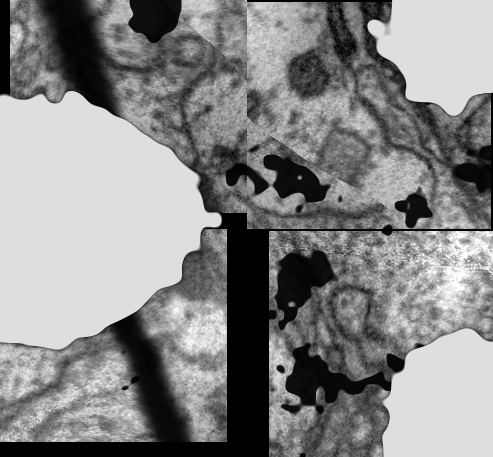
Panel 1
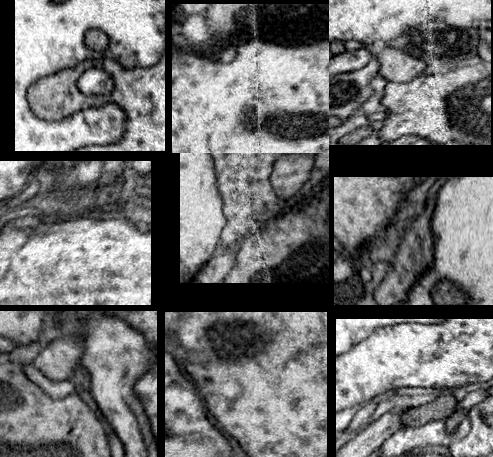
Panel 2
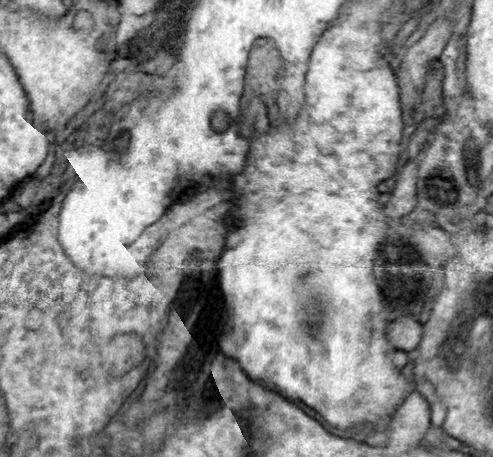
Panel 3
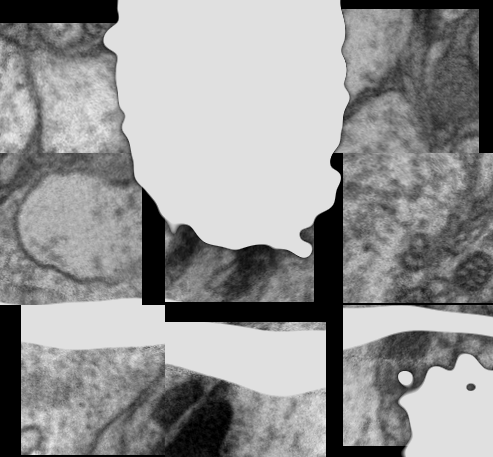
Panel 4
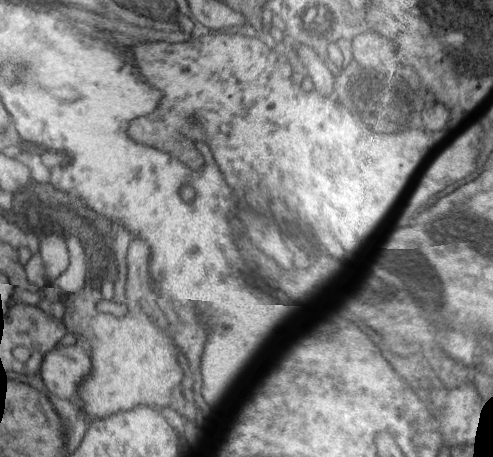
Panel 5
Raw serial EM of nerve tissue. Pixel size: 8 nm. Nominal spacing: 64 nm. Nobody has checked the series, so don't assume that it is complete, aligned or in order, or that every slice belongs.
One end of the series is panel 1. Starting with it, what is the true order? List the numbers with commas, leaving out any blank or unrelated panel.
1, 2, 3, 5, 4

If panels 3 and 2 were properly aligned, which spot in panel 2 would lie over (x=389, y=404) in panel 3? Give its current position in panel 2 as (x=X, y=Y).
(x=39, y=339)

